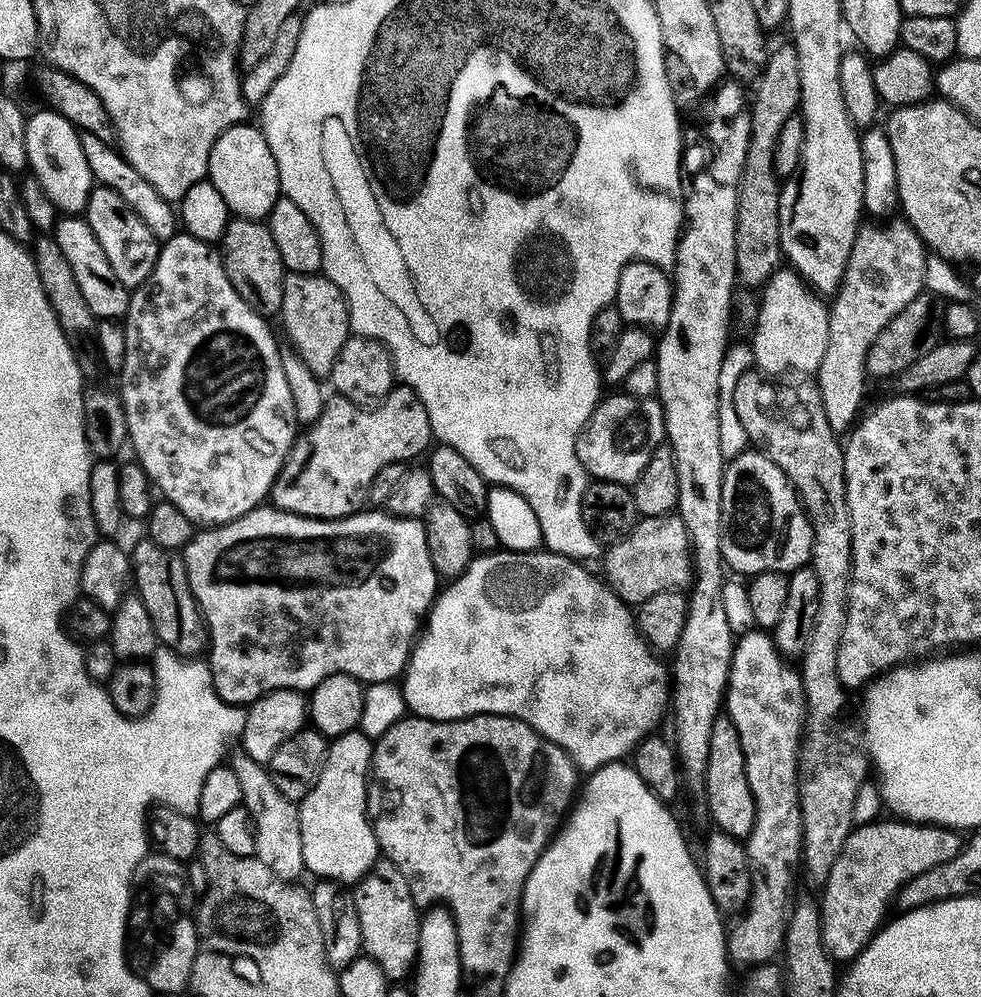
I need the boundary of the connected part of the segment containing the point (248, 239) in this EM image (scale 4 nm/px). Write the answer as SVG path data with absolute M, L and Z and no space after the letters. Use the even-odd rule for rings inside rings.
M229 219L222 241L222 255L226 278L230 278L230 286L238 290L238 298L242 298L242 302L246 302L246 306L250 306L250 310L254 310L259 316L275 317L282 306L286 269L282 254L278 254L274 234L270 234L267 223Z

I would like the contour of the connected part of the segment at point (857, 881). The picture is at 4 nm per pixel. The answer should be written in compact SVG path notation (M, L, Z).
M877 818L871 823L853 827L852 833L846 838L834 867L822 886L824 897L819 897L820 929L824 939L824 949L837 962L851 962L859 956L869 940L880 931L889 915L888 904L895 901L900 888L910 878L930 870L930 866L942 866L942 862L950 862L964 849L965 837L955 828L946 828L939 824L917 824L899 818Z

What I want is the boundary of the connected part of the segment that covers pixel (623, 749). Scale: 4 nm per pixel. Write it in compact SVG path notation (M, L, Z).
M497 550L477 555L468 571L457 576L447 585L448 589L437 595L432 611L426 617L426 627L416 641L416 647L408 660L402 676L404 703L409 713L425 716L427 720L463 720L465 716L491 714L514 716L524 720L533 730L541 732L550 742L562 746L566 754L576 763L577 769L591 774L598 768L614 764L631 757L638 745L657 731L664 711L670 708L670 668L659 660L647 640L637 629L637 617L633 609L616 596L601 577L587 572L583 563L549 550L514 552Z

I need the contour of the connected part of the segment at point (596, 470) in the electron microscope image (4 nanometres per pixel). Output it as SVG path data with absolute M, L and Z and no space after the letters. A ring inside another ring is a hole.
M605 395L597 404L576 440L576 453L589 477L631 486L646 470L646 462L665 443L664 407L659 399L650 396L619 395Z

